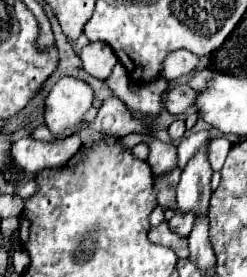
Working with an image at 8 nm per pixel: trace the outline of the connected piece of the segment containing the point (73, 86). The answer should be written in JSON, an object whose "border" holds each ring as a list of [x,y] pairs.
{"border":[[[72,76],[60,78],[46,96],[44,120],[54,136],[84,122],[84,114],[92,106],[92,88]]]}

